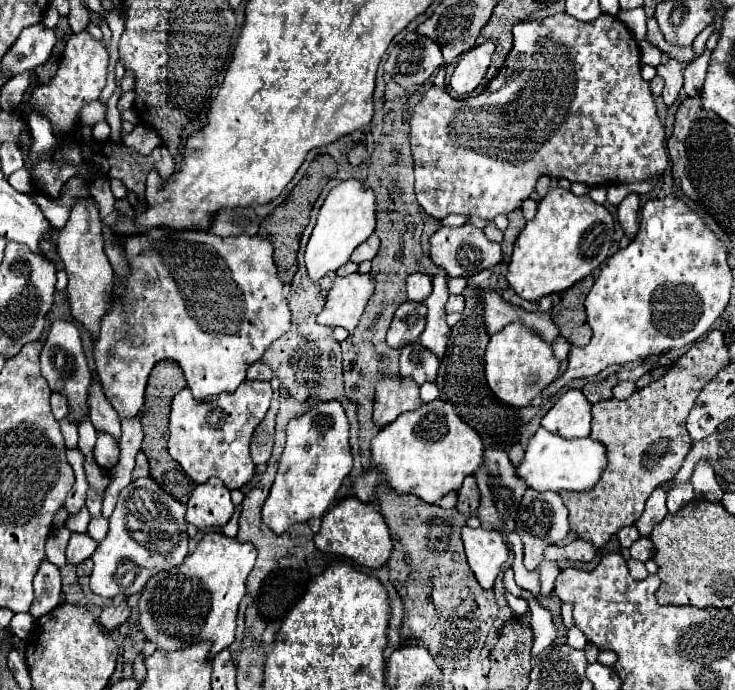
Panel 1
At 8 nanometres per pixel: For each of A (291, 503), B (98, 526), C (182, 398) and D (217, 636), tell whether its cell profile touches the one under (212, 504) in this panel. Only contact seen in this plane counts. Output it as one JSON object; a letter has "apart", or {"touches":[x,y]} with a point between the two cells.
{"A":"apart","B":"apart","C":{"touches":[219,479]},"D":{"touches":[212,529]}}

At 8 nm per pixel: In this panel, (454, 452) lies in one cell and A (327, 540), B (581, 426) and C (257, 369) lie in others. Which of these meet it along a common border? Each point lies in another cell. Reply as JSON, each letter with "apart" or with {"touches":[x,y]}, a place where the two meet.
{"A":{"touches":[360,499]},"B":"apart","C":"apart"}

